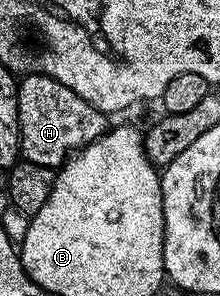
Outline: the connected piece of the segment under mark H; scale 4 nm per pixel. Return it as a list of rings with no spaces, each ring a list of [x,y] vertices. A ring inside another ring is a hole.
[[[36,73],[19,79],[17,93],[17,111],[19,113],[19,150],[22,158],[29,163],[45,165],[58,169],[68,158],[88,147],[108,130],[108,116],[99,111],[89,101],[77,97],[73,89],[61,85],[51,75]]]

